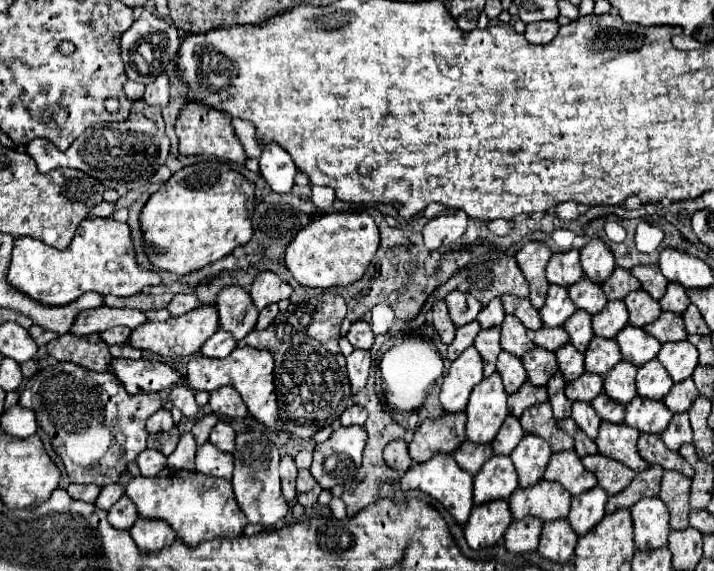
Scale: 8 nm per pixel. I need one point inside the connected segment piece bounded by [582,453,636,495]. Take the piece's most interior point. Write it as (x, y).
(614, 477)

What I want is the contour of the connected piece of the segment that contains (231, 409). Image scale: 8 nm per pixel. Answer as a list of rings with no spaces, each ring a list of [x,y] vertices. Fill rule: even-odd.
[[[220,387],[210,393],[210,409],[214,413],[226,415],[226,417],[246,417],[246,405],[242,403],[242,397],[234,387]]]

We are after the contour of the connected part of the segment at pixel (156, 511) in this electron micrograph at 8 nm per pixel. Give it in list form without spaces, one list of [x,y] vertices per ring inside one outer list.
[[[164,467],[154,477],[130,477],[126,495],[136,503],[138,515],[148,519],[164,519],[172,525],[176,535],[190,547],[214,537],[238,537],[248,525],[246,515],[238,507],[232,483],[222,477],[202,475],[198,471],[178,471]]]

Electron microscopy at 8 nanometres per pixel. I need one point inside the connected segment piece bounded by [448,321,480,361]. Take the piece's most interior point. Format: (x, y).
(464, 338)

